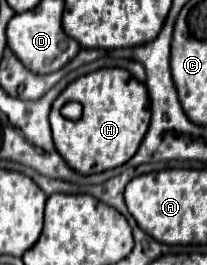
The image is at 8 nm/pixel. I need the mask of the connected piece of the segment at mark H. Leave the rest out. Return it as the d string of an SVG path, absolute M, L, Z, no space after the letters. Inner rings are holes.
M100 68L96 72L76 78L54 100L50 112L54 144L68 162L68 166L78 174L96 174L126 164L136 154L148 130L148 124L150 124L148 90L124 68ZM72 100L84 106L84 114L80 120L66 120L60 114L60 108Z

